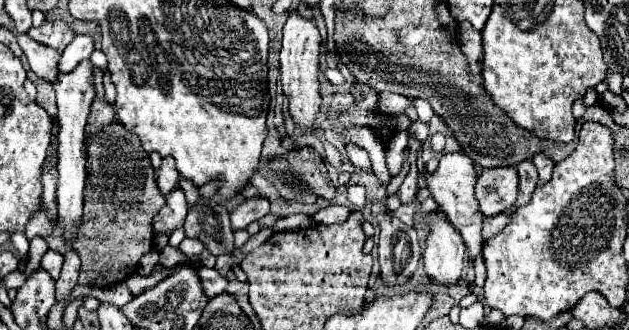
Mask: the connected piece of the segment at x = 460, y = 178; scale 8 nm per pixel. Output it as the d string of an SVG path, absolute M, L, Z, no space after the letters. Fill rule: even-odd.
M420 149L416 165L418 171L420 171L420 177L426 179L426 187L428 187L428 191L432 193L434 201L442 207L442 211L446 211L446 217L452 221L452 225L454 225L454 227L460 231L460 235L464 237L464 241L466 241L466 245L468 245L470 249L471 257L476 257L481 254L484 239L482 239L480 231L482 231L482 219L484 219L484 215L480 213L478 201L476 201L476 197L474 197L474 185L476 185L476 179L478 179L478 171L474 169L472 159L466 157L464 151L446 153L446 155L440 159L438 169L430 173L421 159Z

